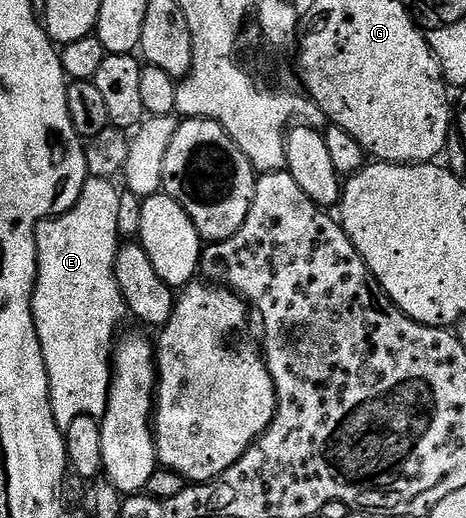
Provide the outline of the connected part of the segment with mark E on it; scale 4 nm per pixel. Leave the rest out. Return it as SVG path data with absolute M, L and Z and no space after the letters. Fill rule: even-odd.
M89 177L87 183L82 187L82 195L74 208L66 211L60 217L50 217L47 221L41 221L40 226L36 228L36 262L38 263L38 271L36 272L36 286L32 292L32 314L34 315L34 323L36 324L42 355L46 363L50 407L54 411L56 426L61 431L66 427L70 427L70 423L74 423L74 419L78 419L78 415L90 415L97 419L103 417L108 406L108 392L112 386L112 351L114 342L121 332L120 324L123 323L124 317L126 318L122 291L118 287L118 279L114 275L114 259L116 258L116 252L120 250L122 238L120 238L120 193L112 185L115 184L109 178Z

